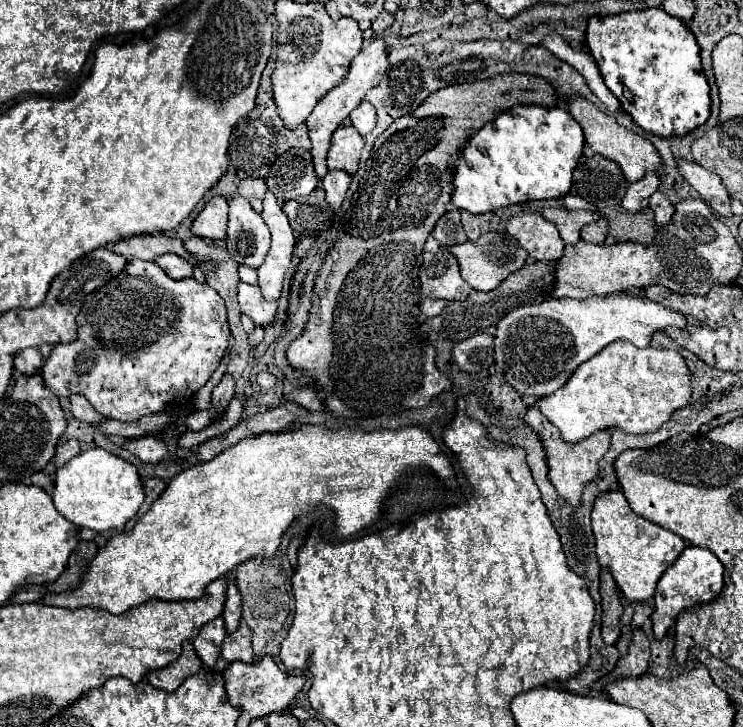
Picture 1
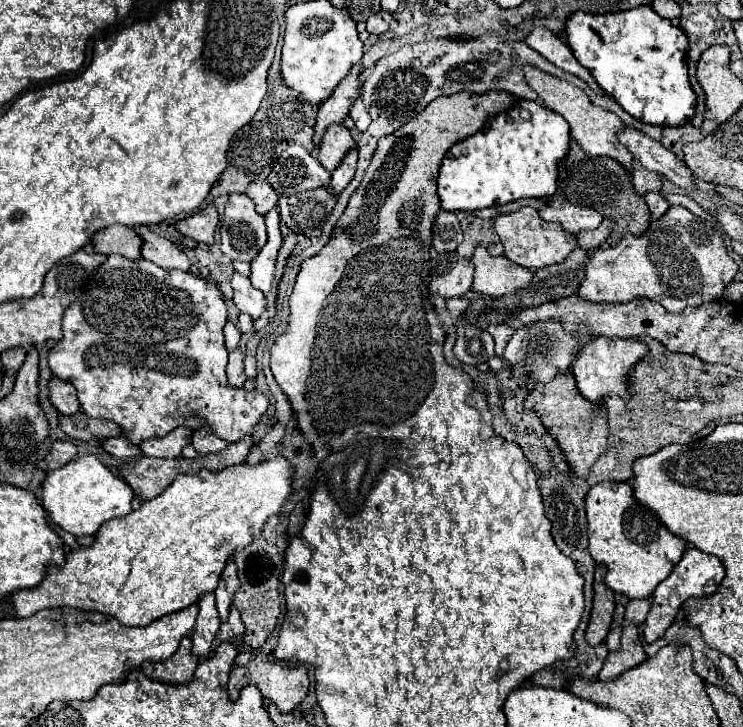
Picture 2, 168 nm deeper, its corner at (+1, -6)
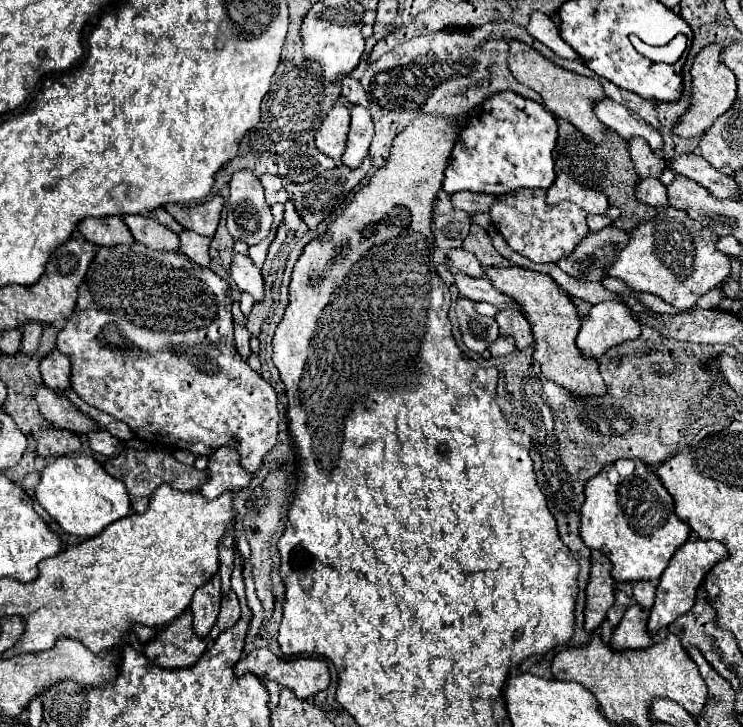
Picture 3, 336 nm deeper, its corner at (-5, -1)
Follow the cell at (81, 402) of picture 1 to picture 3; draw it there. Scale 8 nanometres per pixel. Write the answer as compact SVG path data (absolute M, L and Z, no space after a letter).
M52 351L40 363L40 373L44 385L56 393L64 393L70 389L70 361L60 351Z

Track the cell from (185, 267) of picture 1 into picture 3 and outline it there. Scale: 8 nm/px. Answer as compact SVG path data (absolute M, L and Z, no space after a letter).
M126 215L124 223L128 225L138 243L144 243L154 251L180 251L178 235L158 223L152 215Z

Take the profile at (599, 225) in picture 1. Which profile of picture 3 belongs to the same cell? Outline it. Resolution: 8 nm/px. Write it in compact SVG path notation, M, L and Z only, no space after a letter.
M610 207L604 215L590 215L590 217L588 217L588 227L590 227L590 231L596 233L596 231L608 227L608 225L614 221L612 211L616 211L616 207Z

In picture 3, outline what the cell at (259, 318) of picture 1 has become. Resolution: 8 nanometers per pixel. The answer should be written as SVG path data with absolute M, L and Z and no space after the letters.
M234 253L232 257L232 267L230 267L230 277L238 285L242 293L250 293L256 303L264 299L264 281L260 275L260 269L252 263L250 257Z

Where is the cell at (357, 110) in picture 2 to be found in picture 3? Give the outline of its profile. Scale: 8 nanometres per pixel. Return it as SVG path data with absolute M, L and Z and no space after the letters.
M346 75L346 77L342 79L342 95L344 95L352 105L360 105L360 107L370 109L370 101L368 101L364 89L362 89L362 83L356 81L356 79L352 79L350 75Z

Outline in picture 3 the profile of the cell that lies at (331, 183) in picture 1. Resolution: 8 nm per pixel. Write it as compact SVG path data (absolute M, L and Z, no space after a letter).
M352 107L350 115L352 115L352 123L350 123L348 143L342 155L342 163L348 169L356 169L368 155L368 147L374 135L374 123L372 123L370 111L364 107Z

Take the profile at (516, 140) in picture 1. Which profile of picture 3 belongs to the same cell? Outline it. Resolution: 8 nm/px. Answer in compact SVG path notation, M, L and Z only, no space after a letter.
M502 91L492 95L490 99L486 99L476 115L470 115L468 125L462 129L450 157L448 157L448 167L444 171L446 179L442 183L442 189L448 195L454 195L458 191L472 191L472 193L488 193L494 197L502 197L508 195L512 191L518 189L548 189L554 179L554 157L552 151L556 147L556 135L558 131L558 123L556 117L544 109L544 105L532 101L532 99L524 99L520 95L516 95L514 91Z

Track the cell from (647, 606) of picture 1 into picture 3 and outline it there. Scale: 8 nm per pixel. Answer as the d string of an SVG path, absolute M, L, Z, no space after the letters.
M646 581L634 583L634 601L642 609L648 611L652 607L652 603L654 603L654 591L656 591L656 585L654 583L646 583Z

